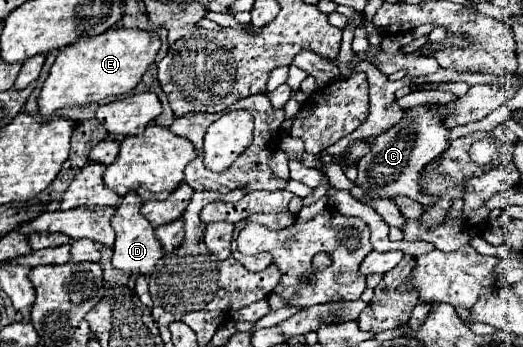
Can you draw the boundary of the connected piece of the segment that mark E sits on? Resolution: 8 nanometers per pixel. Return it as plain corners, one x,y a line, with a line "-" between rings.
110,29
90,39
78,39
62,49
56,57
44,87
38,97
38,111
42,119
50,119
54,111
72,105
100,103
108,97
130,93
142,79
148,65
160,49
160,39
154,33
140,29

